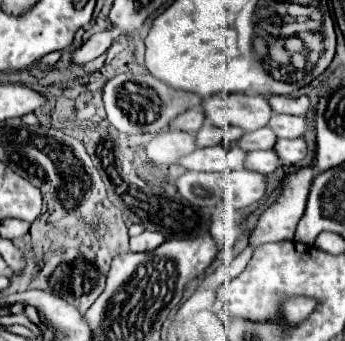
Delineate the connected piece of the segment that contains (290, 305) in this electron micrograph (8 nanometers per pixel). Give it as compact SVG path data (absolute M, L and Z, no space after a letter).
M290 298L282 306L282 316L288 324L298 324L314 310L314 306L316 306L316 300L312 298Z

